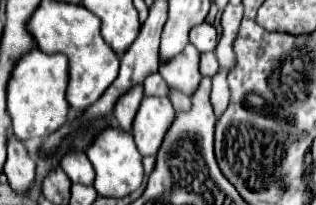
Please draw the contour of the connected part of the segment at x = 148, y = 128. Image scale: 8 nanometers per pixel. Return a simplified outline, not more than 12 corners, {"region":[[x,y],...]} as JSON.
{"region":[[145,95],[133,119],[141,155],[155,157],[175,109]]}

